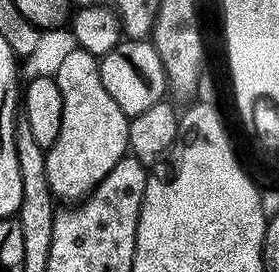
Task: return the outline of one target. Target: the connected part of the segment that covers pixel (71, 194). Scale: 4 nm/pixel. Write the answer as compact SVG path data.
M71 48L58 62L58 71L53 71L52 77L59 86L60 99L63 101L62 119L60 120L60 132L55 143L46 150L46 172L48 184L55 199L63 203L74 204L85 199L98 187L98 182L116 168L120 159L127 157L130 145L130 119L124 112L120 112L120 104L108 96L104 84L100 80L99 59L87 50Z

